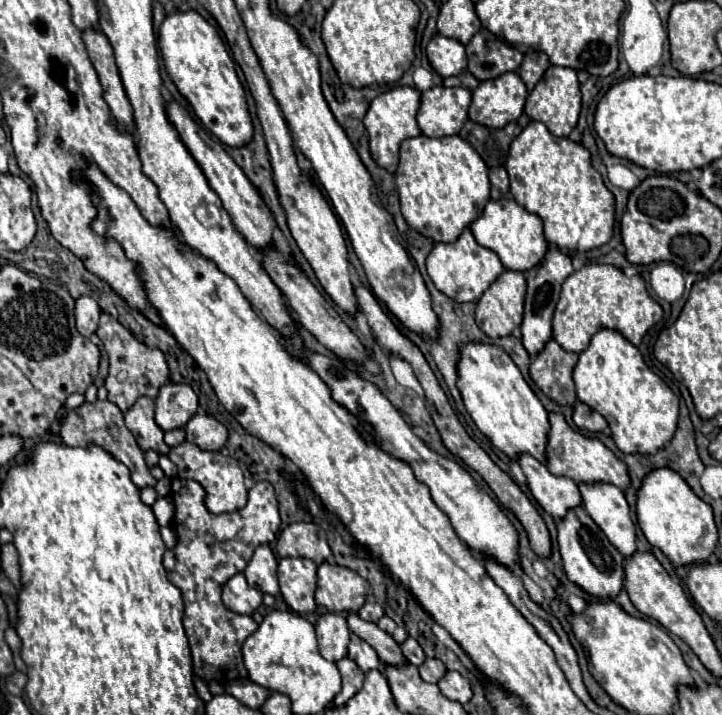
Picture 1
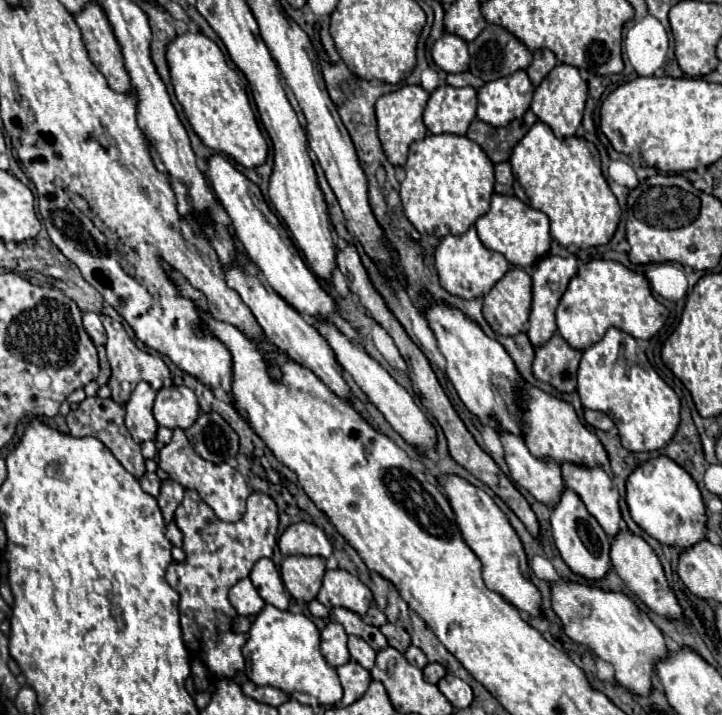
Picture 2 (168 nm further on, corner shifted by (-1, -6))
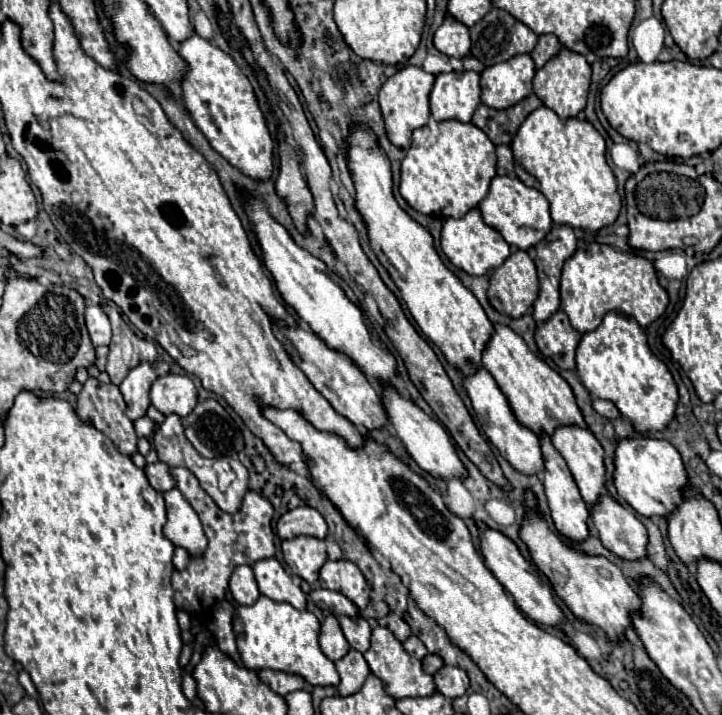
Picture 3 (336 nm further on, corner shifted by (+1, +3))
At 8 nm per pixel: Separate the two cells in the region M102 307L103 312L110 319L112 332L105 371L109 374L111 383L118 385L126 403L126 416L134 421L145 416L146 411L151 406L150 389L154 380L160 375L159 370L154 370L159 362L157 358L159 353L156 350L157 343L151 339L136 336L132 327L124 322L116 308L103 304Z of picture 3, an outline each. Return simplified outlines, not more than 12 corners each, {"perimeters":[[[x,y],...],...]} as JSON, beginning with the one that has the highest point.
{"perimeters":[[[103,304],[112,332],[105,371],[120,385],[140,362],[158,364],[157,343],[136,336]],[[140,362],[118,385],[132,421],[151,406],[156,364]]]}

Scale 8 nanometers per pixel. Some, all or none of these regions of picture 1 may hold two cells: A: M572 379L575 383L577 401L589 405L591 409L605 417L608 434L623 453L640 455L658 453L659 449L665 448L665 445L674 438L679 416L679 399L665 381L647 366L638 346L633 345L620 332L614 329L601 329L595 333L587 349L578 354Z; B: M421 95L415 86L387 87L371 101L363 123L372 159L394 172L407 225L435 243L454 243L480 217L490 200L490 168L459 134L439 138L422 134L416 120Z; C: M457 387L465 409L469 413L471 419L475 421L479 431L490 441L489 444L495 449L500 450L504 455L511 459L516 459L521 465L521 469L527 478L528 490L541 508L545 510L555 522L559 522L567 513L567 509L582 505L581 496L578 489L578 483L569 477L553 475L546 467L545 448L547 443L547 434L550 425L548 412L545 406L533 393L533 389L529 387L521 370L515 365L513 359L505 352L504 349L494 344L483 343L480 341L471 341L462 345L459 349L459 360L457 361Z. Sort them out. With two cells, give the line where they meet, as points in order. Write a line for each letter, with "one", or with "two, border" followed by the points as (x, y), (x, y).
A: one
B: two, border (421, 134), (410, 136), (399, 146), (399, 159), (394, 171)
C: two, border (515, 458), (523, 452), (527, 452), (545, 464)

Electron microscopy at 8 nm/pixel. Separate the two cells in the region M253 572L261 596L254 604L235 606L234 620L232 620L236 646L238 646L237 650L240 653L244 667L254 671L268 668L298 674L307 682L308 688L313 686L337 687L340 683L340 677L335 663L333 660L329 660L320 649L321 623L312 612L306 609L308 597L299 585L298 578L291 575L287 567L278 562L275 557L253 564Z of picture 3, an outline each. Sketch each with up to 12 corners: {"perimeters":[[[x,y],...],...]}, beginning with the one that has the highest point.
{"perimeters":[[[275,557],[253,564],[261,595],[306,609],[298,578]],[[261,595],[235,606],[244,667],[337,687],[309,610]]]}

